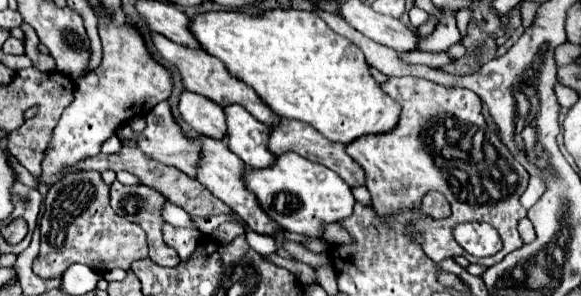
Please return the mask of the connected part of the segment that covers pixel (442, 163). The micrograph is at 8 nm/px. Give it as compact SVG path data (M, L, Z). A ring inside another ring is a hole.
M388 77L386 83L380 83L380 89L390 95L400 107L400 117L394 129L386 133L376 135L364 135L354 139L346 145L346 153L364 169L366 173L366 187L372 195L372 201L376 205L376 211L380 217L398 213L404 207L416 207L422 199L422 195L430 189L440 191L446 195L446 199L452 205L452 217L448 221L416 221L414 235L422 243L424 253L434 261L440 263L448 257L462 255L470 263L480 265L496 265L500 257L520 249L524 243L518 233L518 221L526 217L526 209L520 205L520 195L528 187L528 173L524 167L518 165L518 161L508 153L508 149L502 145L502 141L488 129L484 115L482 115L482 101L476 93L462 87L444 87L438 83L432 83L428 79L420 77ZM464 221L486 221L492 227L498 229L502 239L502 249L492 257L474 257L470 253L464 253L464 249L456 243L452 229Z

